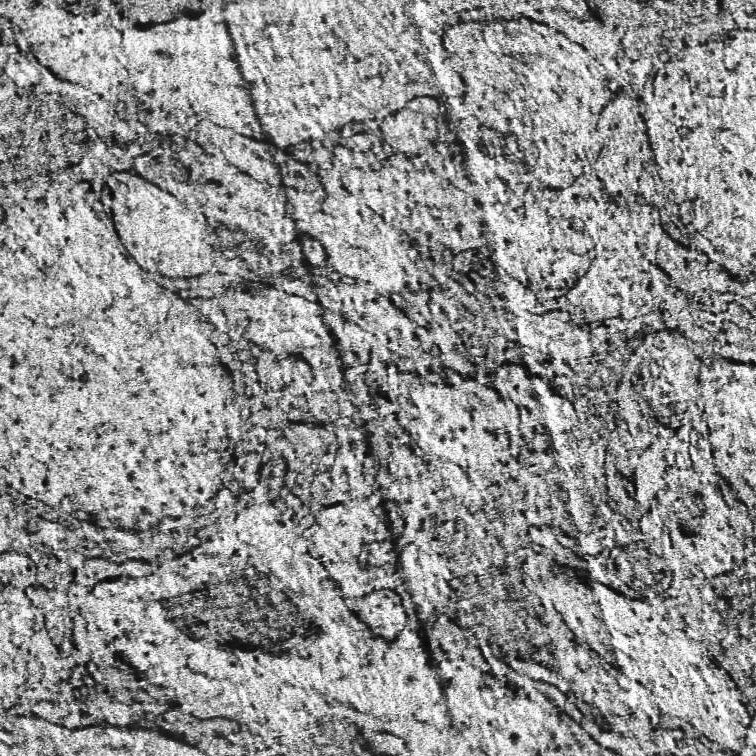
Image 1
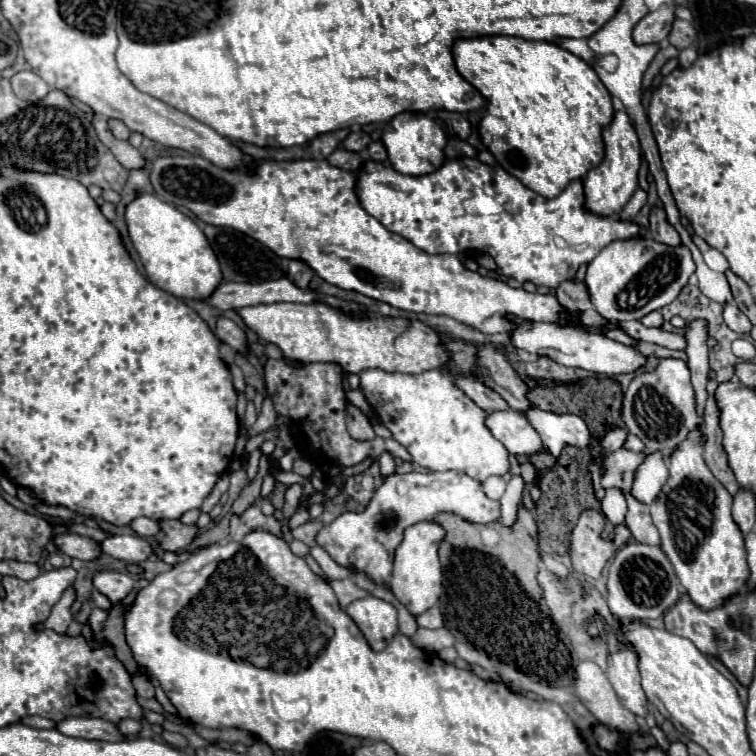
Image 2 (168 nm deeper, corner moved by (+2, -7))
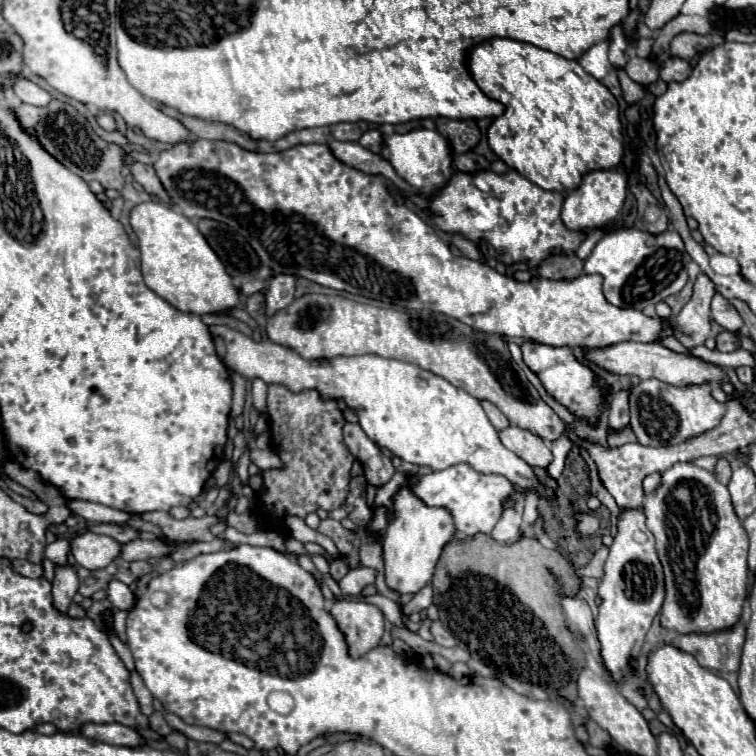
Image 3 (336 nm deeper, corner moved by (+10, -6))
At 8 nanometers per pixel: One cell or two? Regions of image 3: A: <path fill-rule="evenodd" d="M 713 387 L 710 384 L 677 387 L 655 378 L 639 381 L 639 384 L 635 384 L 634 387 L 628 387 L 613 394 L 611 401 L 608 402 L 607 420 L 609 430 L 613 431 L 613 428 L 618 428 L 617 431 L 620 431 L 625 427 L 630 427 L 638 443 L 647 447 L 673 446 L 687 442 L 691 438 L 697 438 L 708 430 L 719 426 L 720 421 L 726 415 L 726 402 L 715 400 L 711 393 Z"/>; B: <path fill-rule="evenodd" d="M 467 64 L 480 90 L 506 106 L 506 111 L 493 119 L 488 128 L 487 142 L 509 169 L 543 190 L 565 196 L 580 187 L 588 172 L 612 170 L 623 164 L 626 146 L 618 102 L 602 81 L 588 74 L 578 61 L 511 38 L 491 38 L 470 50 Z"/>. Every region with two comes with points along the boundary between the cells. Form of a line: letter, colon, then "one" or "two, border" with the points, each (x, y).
A: two, border (633, 387), (628, 395), (629, 426)
B: one

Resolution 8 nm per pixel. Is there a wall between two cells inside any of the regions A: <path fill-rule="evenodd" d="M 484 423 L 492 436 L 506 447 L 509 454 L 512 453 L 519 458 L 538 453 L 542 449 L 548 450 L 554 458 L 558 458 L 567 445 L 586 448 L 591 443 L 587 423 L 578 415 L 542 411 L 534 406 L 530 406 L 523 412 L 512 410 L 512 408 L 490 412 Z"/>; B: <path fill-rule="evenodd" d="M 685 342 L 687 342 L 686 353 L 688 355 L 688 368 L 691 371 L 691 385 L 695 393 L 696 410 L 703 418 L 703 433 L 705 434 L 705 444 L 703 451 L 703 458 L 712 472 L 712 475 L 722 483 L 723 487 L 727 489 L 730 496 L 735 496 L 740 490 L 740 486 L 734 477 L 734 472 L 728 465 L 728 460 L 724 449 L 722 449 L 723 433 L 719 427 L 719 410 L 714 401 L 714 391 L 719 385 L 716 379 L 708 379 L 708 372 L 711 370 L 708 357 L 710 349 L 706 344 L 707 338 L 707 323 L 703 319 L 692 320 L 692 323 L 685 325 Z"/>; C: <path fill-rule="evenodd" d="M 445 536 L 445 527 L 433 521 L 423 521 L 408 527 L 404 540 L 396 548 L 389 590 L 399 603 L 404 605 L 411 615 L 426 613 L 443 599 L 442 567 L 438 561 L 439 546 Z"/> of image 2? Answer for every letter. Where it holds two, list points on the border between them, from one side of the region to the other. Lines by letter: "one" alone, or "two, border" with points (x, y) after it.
A: two, border (523, 412), (522, 414), (535, 430), (545, 448)
B: two, border (708, 379), (706, 382), (707, 398), (703, 417)
C: one

